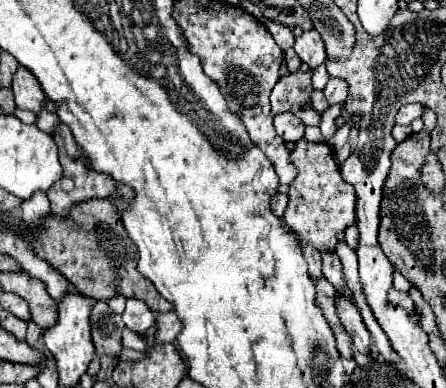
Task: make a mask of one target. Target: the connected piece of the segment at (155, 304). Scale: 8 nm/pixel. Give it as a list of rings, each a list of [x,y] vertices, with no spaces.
[[[90,199],[72,207],[68,219],[50,215],[34,229],[36,255],[48,259],[82,295],[92,299],[112,299],[114,295],[144,301],[154,313],[174,311],[174,307],[156,291],[152,281],[138,273],[138,249],[130,241],[118,209],[108,199]]]

